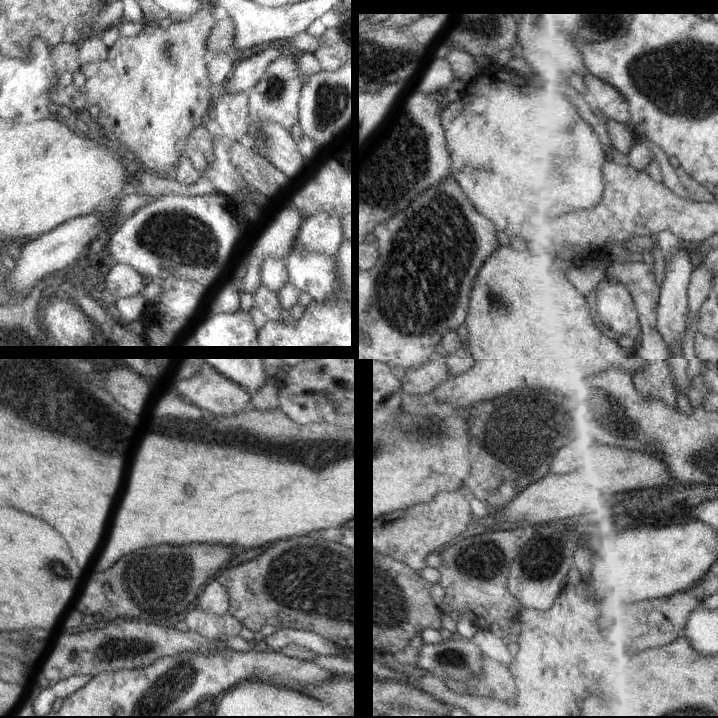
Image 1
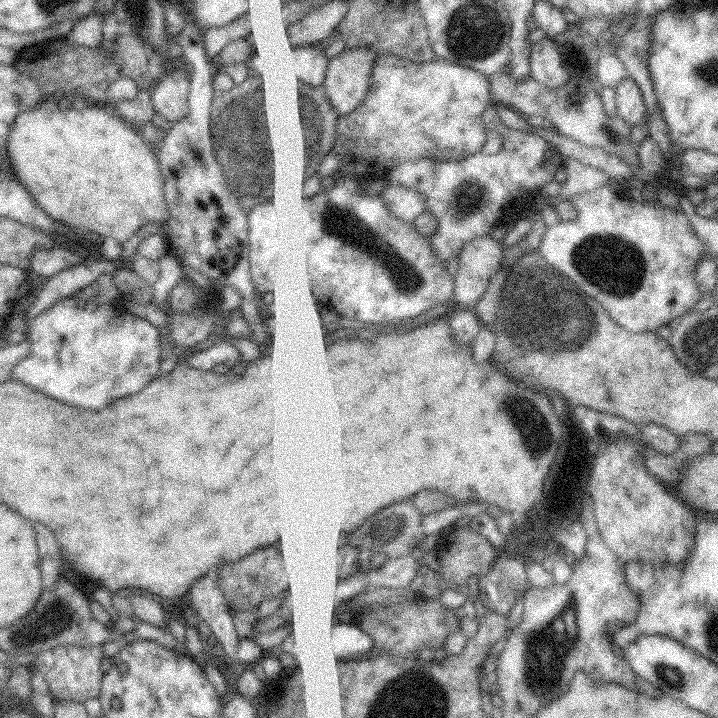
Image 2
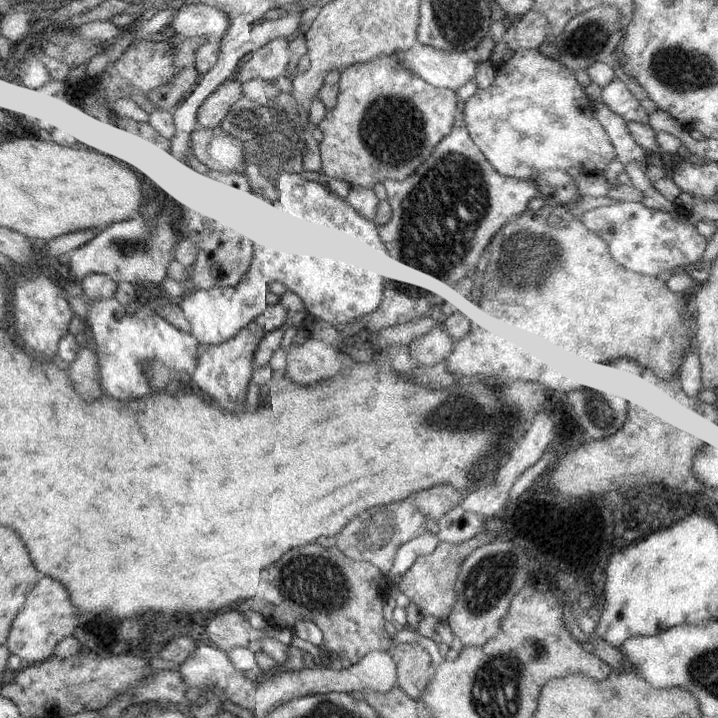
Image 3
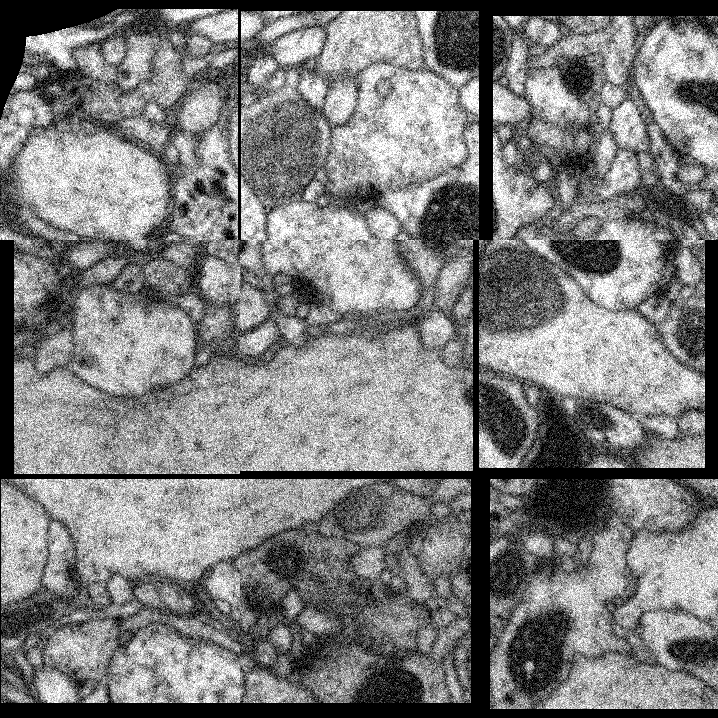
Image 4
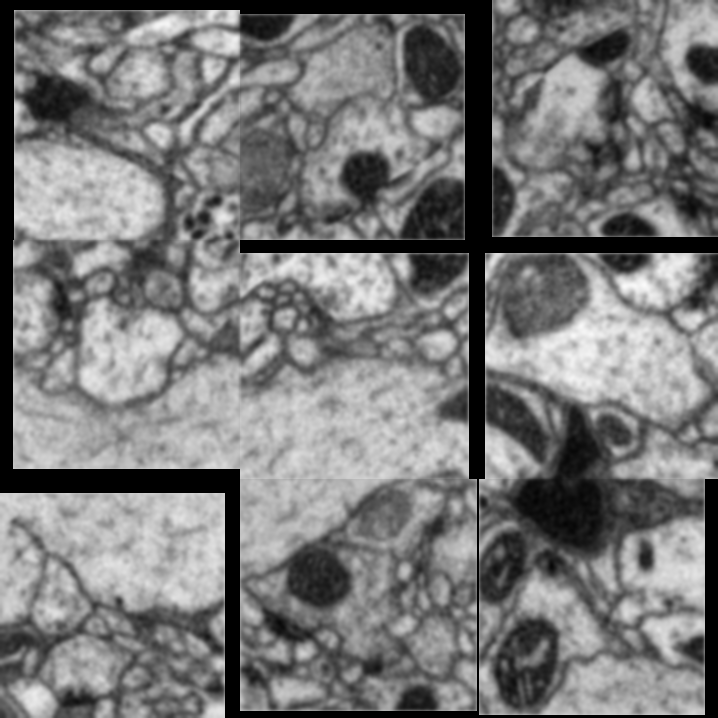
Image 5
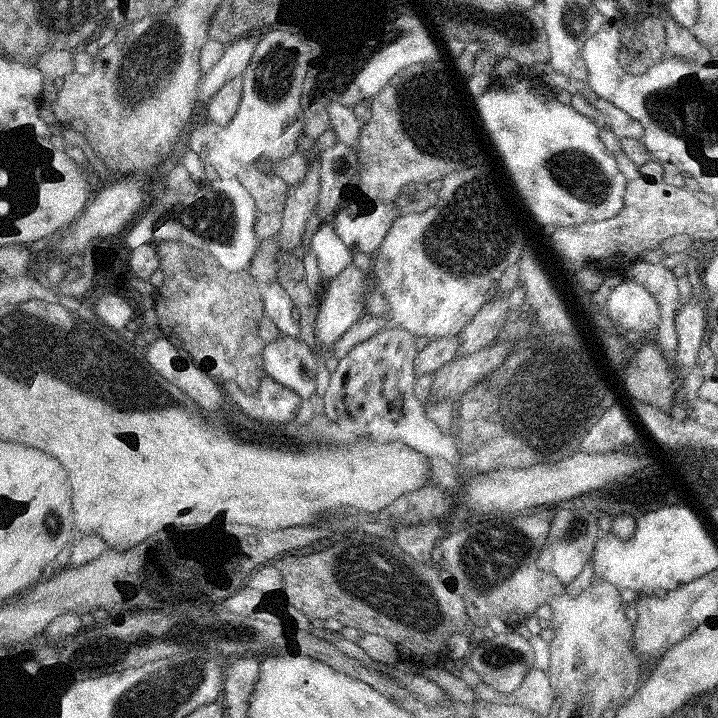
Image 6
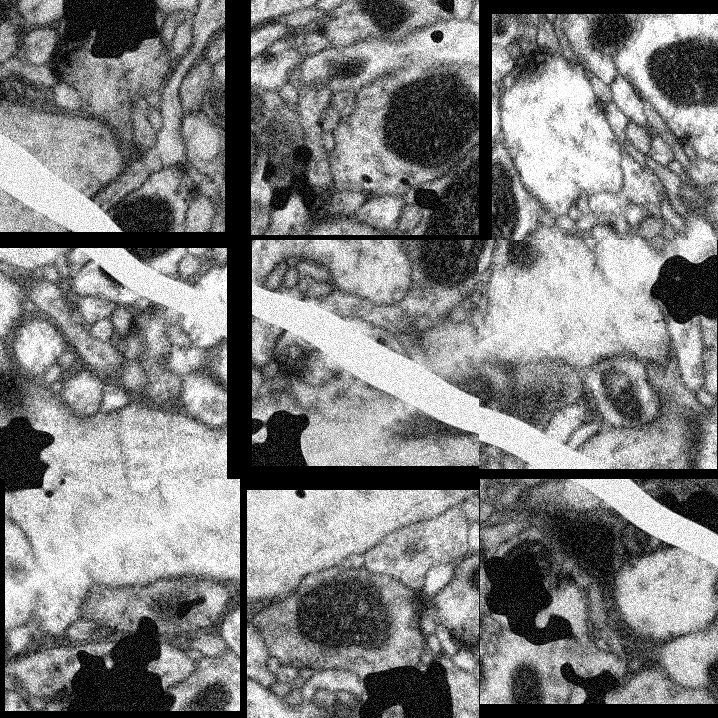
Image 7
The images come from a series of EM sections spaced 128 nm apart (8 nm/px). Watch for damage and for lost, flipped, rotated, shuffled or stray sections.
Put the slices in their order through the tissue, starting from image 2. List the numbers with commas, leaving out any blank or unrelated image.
2, 4, 5, 3, 7, 1, 6

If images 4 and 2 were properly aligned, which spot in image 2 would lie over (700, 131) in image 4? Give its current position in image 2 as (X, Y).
(701, 113)

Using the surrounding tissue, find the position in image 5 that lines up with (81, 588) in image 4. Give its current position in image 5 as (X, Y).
(75, 613)

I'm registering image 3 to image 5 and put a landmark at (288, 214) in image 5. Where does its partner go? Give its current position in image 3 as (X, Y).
(314, 167)

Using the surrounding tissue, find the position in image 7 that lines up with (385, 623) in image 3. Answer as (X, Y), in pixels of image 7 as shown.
(411, 642)

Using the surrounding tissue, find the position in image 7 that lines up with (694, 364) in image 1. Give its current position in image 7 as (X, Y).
(709, 342)

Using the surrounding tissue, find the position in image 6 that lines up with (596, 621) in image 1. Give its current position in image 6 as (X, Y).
(619, 596)

